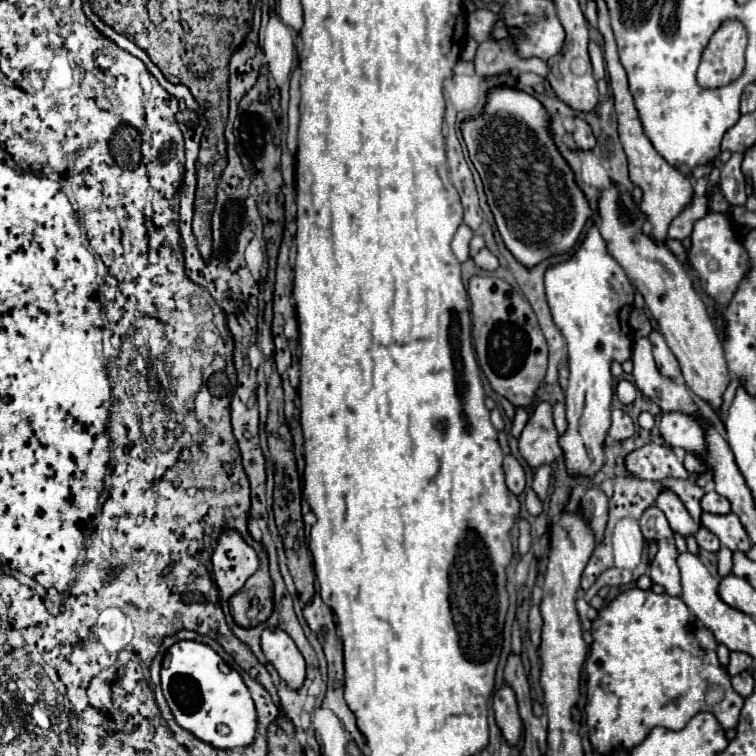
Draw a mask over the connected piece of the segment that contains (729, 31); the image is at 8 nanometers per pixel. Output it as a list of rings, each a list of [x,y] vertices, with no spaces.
[[[737,19],[721,23],[719,31],[715,31],[715,35],[711,37],[711,41],[707,43],[701,55],[701,63],[697,69],[699,85],[705,89],[717,89],[735,81],[745,67],[745,47],[747,47],[747,37],[743,37],[743,25]]]

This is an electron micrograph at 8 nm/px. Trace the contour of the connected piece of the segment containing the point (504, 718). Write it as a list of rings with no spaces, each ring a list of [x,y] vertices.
[[[501,687],[495,697],[493,697],[493,711],[495,711],[495,723],[503,733],[503,739],[507,741],[509,747],[515,747],[521,731],[523,731],[523,723],[517,711],[517,699],[511,687]]]

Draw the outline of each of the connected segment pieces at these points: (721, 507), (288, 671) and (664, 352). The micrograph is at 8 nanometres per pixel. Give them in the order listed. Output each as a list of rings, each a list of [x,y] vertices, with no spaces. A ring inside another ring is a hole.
[[[709,489],[699,503],[701,503],[703,511],[715,513],[715,515],[727,515],[727,513],[731,513],[731,505],[727,503],[727,499],[723,499],[721,495],[717,495],[713,489]]]
[[[267,627],[261,635],[261,649],[267,661],[277,669],[279,677],[291,687],[299,689],[305,681],[305,659],[293,639],[279,627]]]
[[[653,329],[649,333],[649,339],[651,339],[651,345],[653,345],[653,357],[655,357],[655,363],[657,363],[657,369],[663,377],[669,377],[669,379],[677,379],[679,377],[679,363],[675,359],[675,355],[671,353],[671,349],[667,347],[661,331]]]

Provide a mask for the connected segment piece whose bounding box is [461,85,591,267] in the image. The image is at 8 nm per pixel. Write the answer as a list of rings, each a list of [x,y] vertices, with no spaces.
[[[505,85],[489,89],[483,113],[461,121],[461,135],[467,145],[469,159],[489,193],[489,205],[495,215],[493,219],[497,231],[513,257],[519,259],[523,267],[535,267],[535,263],[541,263],[543,259],[571,251],[591,217],[591,207],[585,193],[579,189],[571,167],[553,141],[551,117],[541,101],[521,89],[511,89]]]

